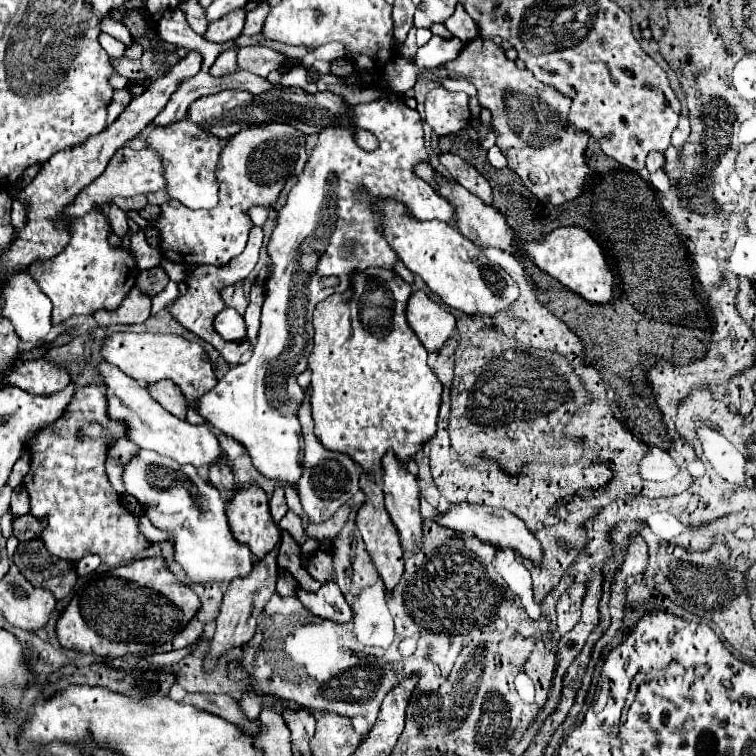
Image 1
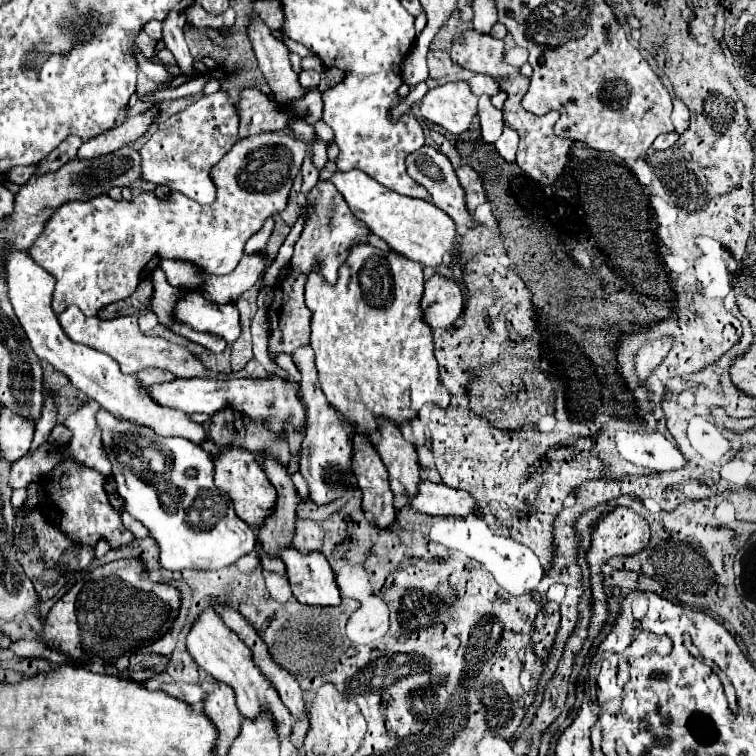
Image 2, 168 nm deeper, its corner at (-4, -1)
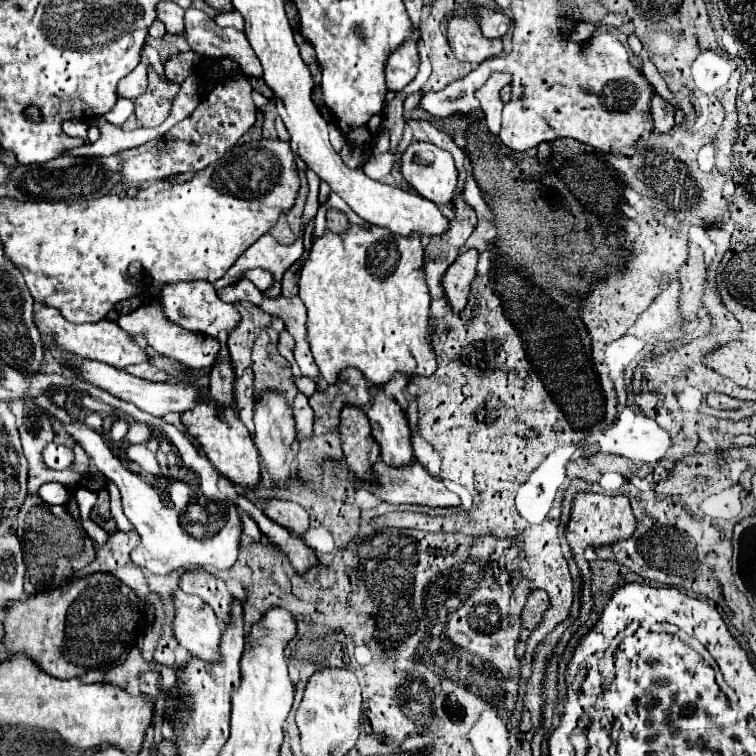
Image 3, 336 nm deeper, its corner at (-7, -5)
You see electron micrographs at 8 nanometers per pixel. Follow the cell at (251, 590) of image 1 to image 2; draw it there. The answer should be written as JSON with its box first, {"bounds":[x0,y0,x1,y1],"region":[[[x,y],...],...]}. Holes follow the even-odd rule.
{"bounds":[258,458,298,558],"region":[[[266,458],[262,466],[268,480],[278,492],[278,500],[276,500],[276,514],[268,518],[268,526],[264,526],[264,530],[258,530],[258,544],[262,552],[268,554],[270,558],[280,558],[280,550],[292,546],[298,496],[284,466],[280,466],[272,458]]]}

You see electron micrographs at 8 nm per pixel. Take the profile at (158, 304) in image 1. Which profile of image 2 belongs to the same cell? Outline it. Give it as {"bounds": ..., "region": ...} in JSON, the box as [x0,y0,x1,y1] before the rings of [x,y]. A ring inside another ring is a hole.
{"bounds":[138,310,158,332],"region":[[[152,310],[142,312],[140,318],[138,318],[138,324],[140,324],[140,330],[142,330],[142,332],[150,332],[150,330],[158,324],[158,316],[156,316]]]}

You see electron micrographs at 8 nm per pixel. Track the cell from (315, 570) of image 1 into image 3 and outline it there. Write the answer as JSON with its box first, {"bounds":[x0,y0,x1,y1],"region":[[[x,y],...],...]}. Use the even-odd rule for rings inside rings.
{"bounds":[261,500,309,536],"region":[[[261,500],[265,504],[265,514],[273,518],[273,522],[281,524],[289,532],[301,536],[309,528],[309,514],[295,502],[289,500]]]}

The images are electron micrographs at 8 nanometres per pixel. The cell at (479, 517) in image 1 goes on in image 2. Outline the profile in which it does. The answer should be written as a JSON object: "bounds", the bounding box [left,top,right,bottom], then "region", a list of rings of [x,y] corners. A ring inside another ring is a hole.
{"bounds":[410,482,480,518],"region":[[[422,482],[420,490],[414,498],[410,498],[410,504],[428,516],[456,516],[456,518],[466,518],[466,516],[480,516],[480,508],[476,498],[472,498],[464,490],[448,488],[444,484],[432,484],[432,482]]]}

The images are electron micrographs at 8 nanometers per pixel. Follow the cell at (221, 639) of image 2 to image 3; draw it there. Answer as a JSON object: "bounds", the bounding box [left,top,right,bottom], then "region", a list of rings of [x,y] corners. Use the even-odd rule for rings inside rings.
{"bounds":[173,588,221,662],"region":[[[181,588],[173,592],[173,606],[173,634],[177,642],[201,660],[211,662],[219,658],[221,622],[217,620],[213,608],[201,598],[185,594]]]}

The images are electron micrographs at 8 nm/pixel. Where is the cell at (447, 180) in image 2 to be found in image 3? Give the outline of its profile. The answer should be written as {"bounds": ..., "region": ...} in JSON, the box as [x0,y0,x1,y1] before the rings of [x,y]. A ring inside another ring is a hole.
{"bounds":[401,140,457,208],"region":[[[413,140],[401,154],[401,174],[421,196],[435,204],[447,204],[447,208],[451,208],[451,200],[457,188],[457,170],[449,152],[437,148],[435,144]]]}

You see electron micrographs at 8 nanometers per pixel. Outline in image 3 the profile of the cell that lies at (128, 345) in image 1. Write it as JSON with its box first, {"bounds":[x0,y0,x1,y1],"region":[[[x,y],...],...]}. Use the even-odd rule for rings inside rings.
{"bounds":[35,306,147,368],"region":[[[39,306],[35,310],[35,326],[41,334],[41,342],[47,350],[51,350],[51,346],[61,348],[67,354],[73,354],[77,358],[91,358],[91,360],[99,360],[105,364],[111,364],[115,368],[127,368],[131,364],[139,364],[147,360],[147,352],[143,348],[139,348],[135,344],[133,338],[127,338],[127,334],[123,334],[123,330],[119,330],[117,322],[111,320],[101,320],[101,322],[93,322],[93,324],[73,324],[67,322],[59,310],[51,308],[51,306]]]}

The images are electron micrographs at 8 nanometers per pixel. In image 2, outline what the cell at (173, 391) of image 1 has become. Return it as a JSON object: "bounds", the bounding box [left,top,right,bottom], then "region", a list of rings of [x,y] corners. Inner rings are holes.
{"bounds":[136,370,176,388],"region":[[[144,370],[140,374],[136,374],[142,382],[142,386],[150,388],[154,384],[164,384],[164,382],[172,382],[176,376],[172,372],[166,372],[166,370]]]}

